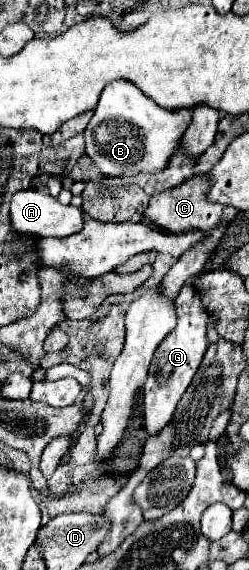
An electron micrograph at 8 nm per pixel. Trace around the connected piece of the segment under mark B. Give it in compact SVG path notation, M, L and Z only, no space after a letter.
M123 80L111 82L111 86L103 90L95 114L85 128L85 154L99 168L103 178L155 174L167 168L189 124L189 108L167 110L157 106L139 88Z

